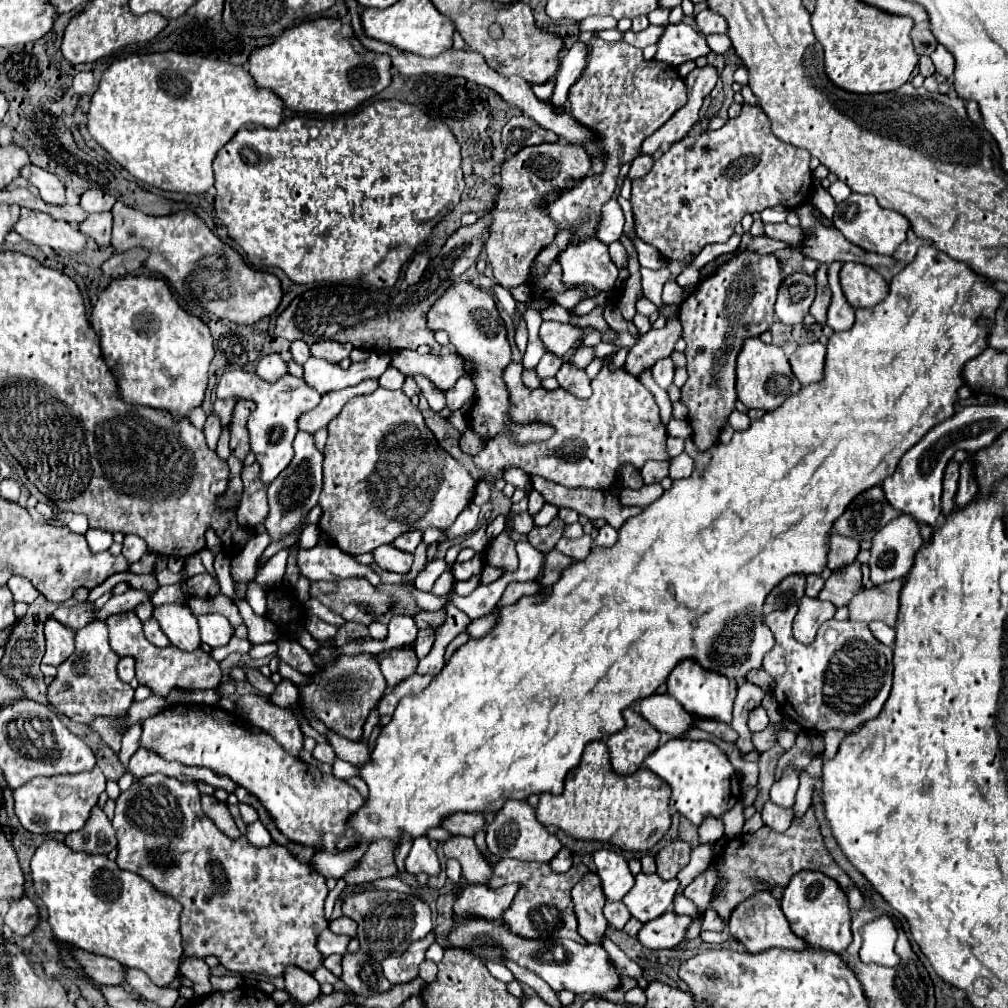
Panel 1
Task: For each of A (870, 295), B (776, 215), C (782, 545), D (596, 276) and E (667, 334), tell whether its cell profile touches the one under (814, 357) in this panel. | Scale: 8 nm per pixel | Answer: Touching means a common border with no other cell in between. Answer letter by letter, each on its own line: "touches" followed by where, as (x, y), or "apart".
A: apart
B: apart
C: touches (823, 370)
D: apart
E: apart

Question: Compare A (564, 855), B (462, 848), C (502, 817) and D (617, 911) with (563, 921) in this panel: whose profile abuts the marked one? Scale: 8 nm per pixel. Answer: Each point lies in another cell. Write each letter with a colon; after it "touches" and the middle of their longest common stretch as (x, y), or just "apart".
A: touches (557, 872)
B: touches (492, 874)
C: touches (525, 860)
D: apart

